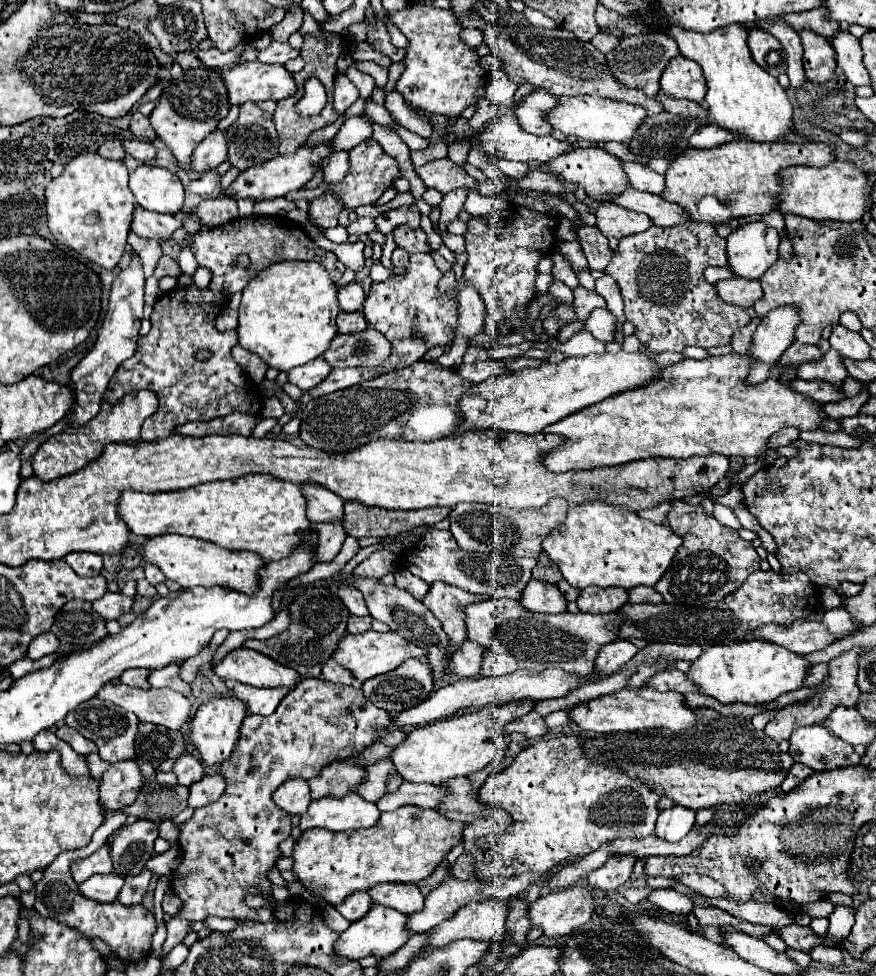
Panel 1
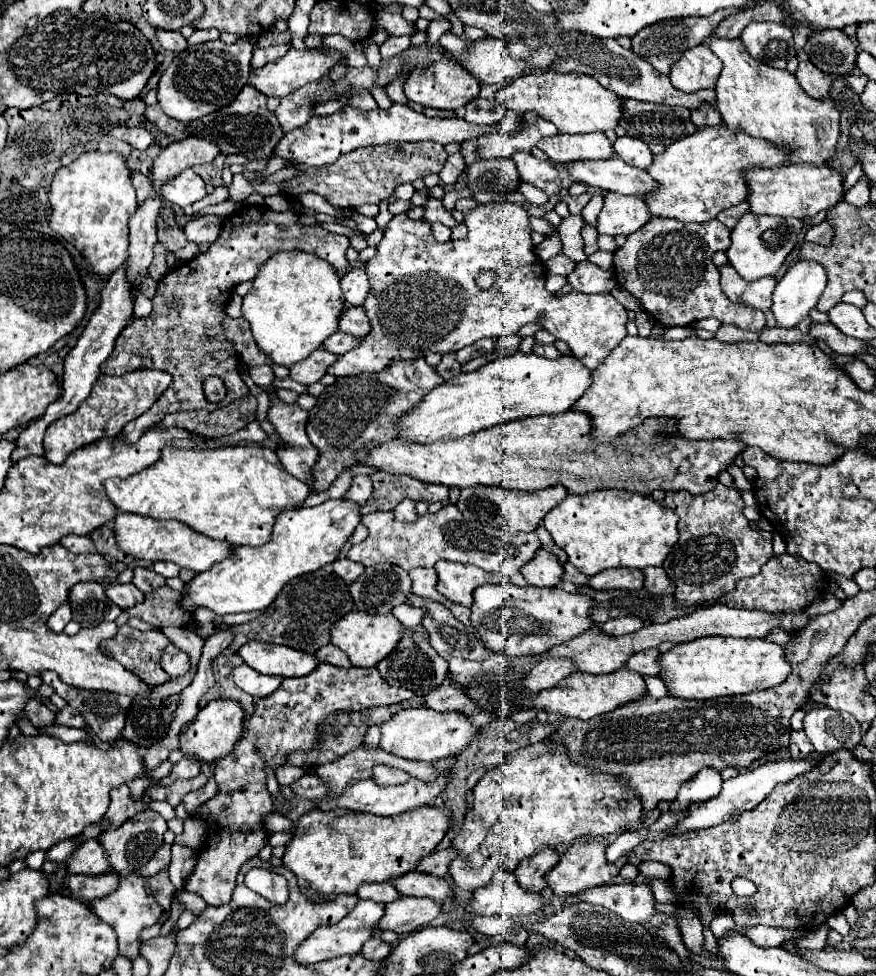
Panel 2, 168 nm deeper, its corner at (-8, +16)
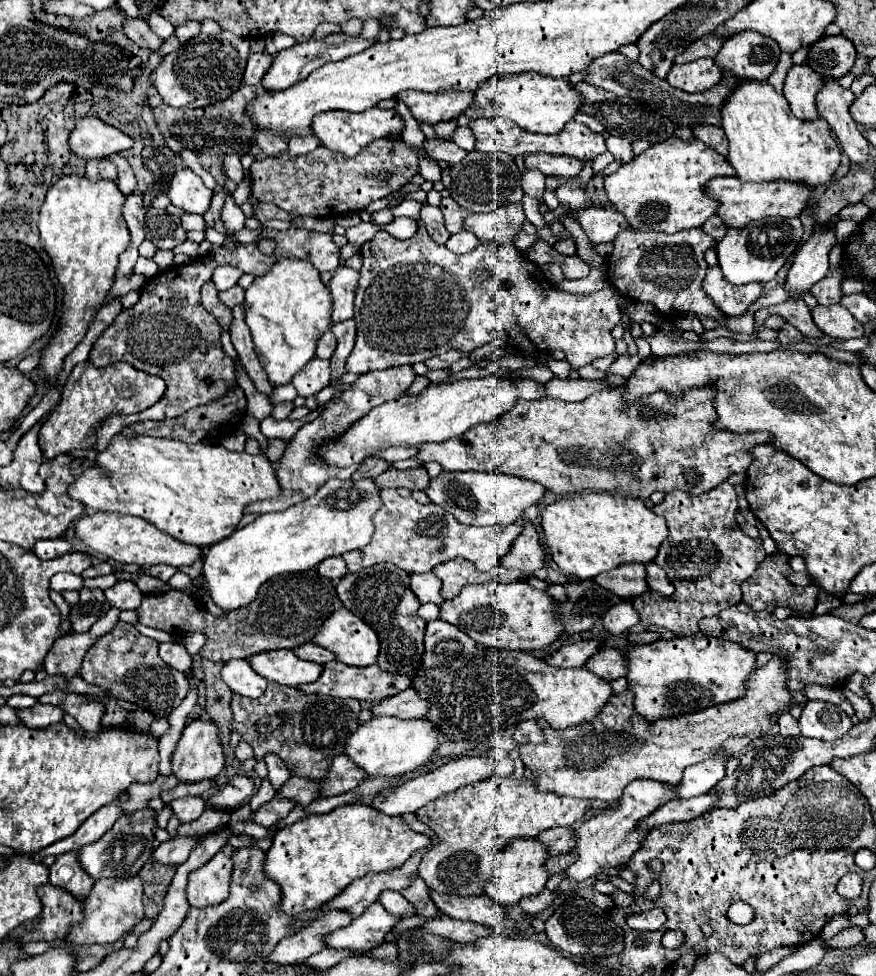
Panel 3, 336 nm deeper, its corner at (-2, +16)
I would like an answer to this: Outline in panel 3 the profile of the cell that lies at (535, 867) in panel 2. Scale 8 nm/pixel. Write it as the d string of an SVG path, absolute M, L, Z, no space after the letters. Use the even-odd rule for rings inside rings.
M557 826L557 828L551 828L543 834L539 834L537 840L545 846L549 858L557 858L557 856L569 852L571 848L575 848L575 840L571 836L573 836L573 828Z

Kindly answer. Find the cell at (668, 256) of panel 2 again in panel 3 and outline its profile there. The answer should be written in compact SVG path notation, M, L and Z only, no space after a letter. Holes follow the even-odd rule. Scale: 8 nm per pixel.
M627 228L613 240L613 246L615 250L607 260L607 278L625 298L649 302L663 316L693 312L713 318L719 326L727 326L727 314L703 292L705 270L709 268L703 254L709 248L717 248L717 240L705 234L703 228L689 228L675 234L633 232L633 228Z

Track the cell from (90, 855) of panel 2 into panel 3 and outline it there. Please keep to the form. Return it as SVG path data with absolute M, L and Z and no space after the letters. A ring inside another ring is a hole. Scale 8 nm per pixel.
M67 852L57 856L55 864L49 868L49 882L69 890L79 900L87 898L95 884L95 880L91 880L91 876L83 872L83 866L79 866L77 852Z

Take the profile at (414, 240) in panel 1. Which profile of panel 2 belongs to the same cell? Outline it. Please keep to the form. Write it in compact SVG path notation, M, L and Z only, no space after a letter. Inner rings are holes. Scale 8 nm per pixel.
M429 198L427 200L427 204L425 204L425 216L423 216L429 224L433 224L433 222L441 222L441 224L445 224L445 226L449 226L449 228L455 228L457 226L457 222L455 222L455 218L451 216L451 212L449 210L445 210L445 206L443 206L443 200L439 200L439 198Z

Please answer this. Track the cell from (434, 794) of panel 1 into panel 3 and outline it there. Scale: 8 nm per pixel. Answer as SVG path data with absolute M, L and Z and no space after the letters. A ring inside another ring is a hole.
M345 754L335 756L333 764L331 764L331 772L325 776L323 780L323 796L337 796L343 794L347 790L357 788L357 784L361 780L365 780L367 776L363 776L359 772L359 768L355 768L355 764L351 764L351 760L347 760Z

